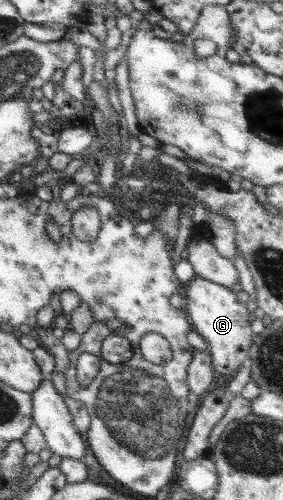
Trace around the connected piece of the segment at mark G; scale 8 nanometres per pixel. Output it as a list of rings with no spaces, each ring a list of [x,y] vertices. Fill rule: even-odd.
[[[195,275],[194,280],[186,283],[183,310],[191,318],[196,332],[208,343],[207,351],[212,360],[212,369],[222,376],[232,376],[240,366],[248,361],[251,342],[254,333],[248,319],[246,305],[238,302],[235,294],[226,286],[208,282],[201,276]]]

